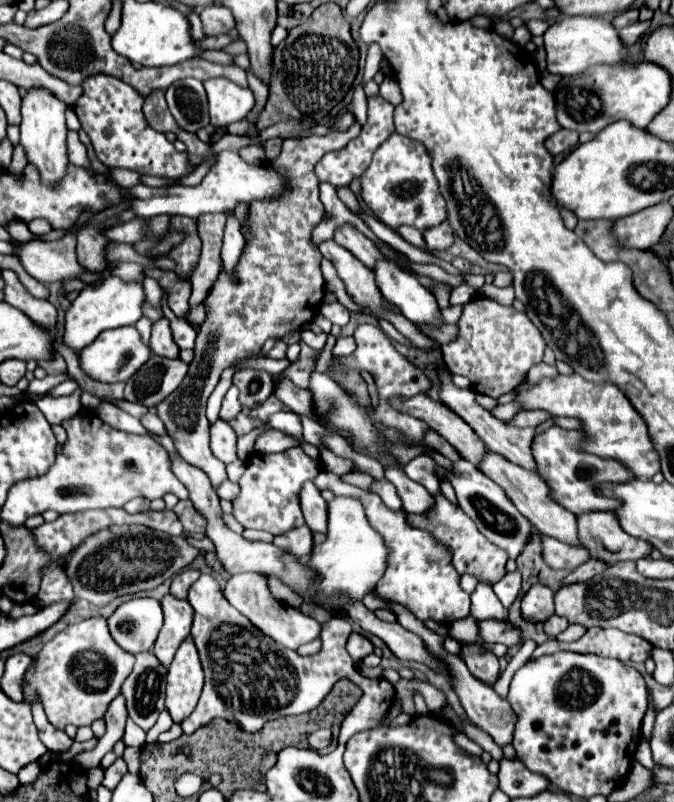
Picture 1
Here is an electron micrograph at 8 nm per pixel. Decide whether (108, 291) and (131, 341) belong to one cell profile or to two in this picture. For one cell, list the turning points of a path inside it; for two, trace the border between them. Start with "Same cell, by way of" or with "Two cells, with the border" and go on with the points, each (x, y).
Two cells, with the border (81, 351), (85, 346), (92, 344), (93, 340), (96, 340), (97, 336), (100, 336), (101, 332), (105, 330), (135, 325)

